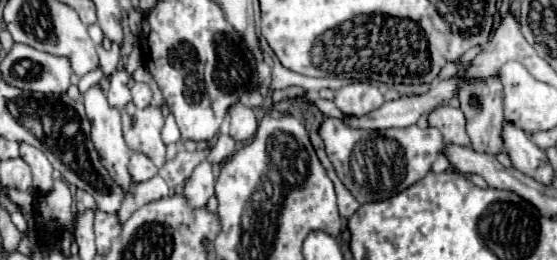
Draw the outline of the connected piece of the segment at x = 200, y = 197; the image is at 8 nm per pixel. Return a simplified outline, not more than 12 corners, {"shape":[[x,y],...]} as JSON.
{"shape":[[203,160],[185,184],[191,206],[215,194],[213,164]]}

